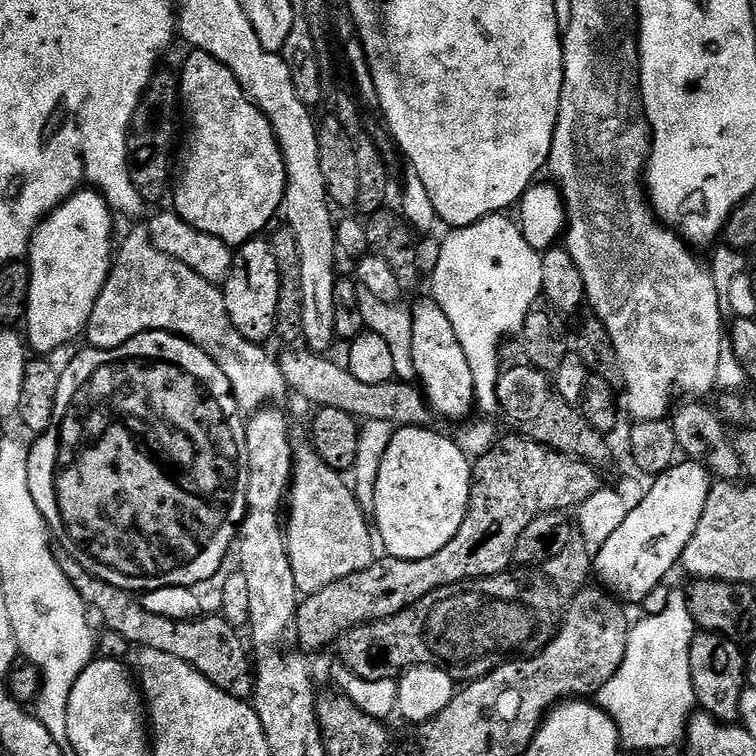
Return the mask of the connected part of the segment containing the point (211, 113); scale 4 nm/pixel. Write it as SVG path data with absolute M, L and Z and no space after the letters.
M199 50L189 51L189 56L184 60L184 69L181 70L180 76L178 72L178 100L184 103L184 112L188 115L188 141L184 144L184 161L180 164L180 181L175 181L174 191L171 193L174 203L174 211L184 219L187 224L194 226L198 230L202 230L219 238L223 244L229 246L239 246L247 240L255 240L261 235L260 232L275 216L281 211L284 203L284 159L280 153L280 147L276 145L276 136L272 133L270 122L263 114L256 109L255 104L249 100L248 95L242 90L242 86L234 78L234 74L222 62L218 62L210 54Z

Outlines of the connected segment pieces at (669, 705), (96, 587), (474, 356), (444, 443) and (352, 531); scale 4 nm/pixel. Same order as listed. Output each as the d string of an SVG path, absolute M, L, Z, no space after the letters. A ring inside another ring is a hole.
M680 590L672 591L670 604L662 614L645 615L643 619L641 624L631 625L626 658L614 678L595 693L594 700L616 721L625 749L652 752L655 748L672 748L679 740L681 743L697 707L690 646L698 629L688 609L688 597Z
M73 558L63 561L64 573L68 581L76 587L78 594L93 613L104 619L103 627L129 640L132 646L143 650L162 650L162 654L174 654L182 662L198 670L210 682L214 682L226 694L248 702L253 699L256 690L254 660L249 645L239 636L238 628L226 620L223 615L201 615L195 620L175 620L162 618L162 614L150 614L139 595L127 592L125 588L103 581L88 572Z
M487 216L465 228L449 231L432 272L430 290L430 296L445 311L465 351L473 371L477 403L488 412L500 408L500 343L515 332L523 333L524 323L544 290L541 253L526 242L519 223L506 217Z
M397 427L392 433L392 441L390 446L386 446L386 454L382 458L382 466L378 470L378 482L376 493L374 494L374 510L371 515L374 520L374 528L378 533L378 540L384 543L384 548L389 557L393 560L421 560L422 558L430 558L434 554L438 554L438 550L442 550L449 544L458 534L458 530L462 526L462 522L468 513L468 503L472 497L472 470L473 461L465 452L457 446L455 439L451 435L443 436L440 432L432 432L431 427L427 428L402 428Z
M308 450L301 460L299 457L294 476L297 481L312 480L312 488L291 489L292 521L286 524L288 550L298 561L296 591L307 594L367 568L374 559L374 532L369 521L368 524L364 521L367 520L366 514L356 501L355 491L349 485L348 488L344 485L345 477L326 466L315 451ZM311 520L316 520L317 528L312 528Z

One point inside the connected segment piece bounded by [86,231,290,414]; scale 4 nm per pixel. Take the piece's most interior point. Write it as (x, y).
(147, 290)

